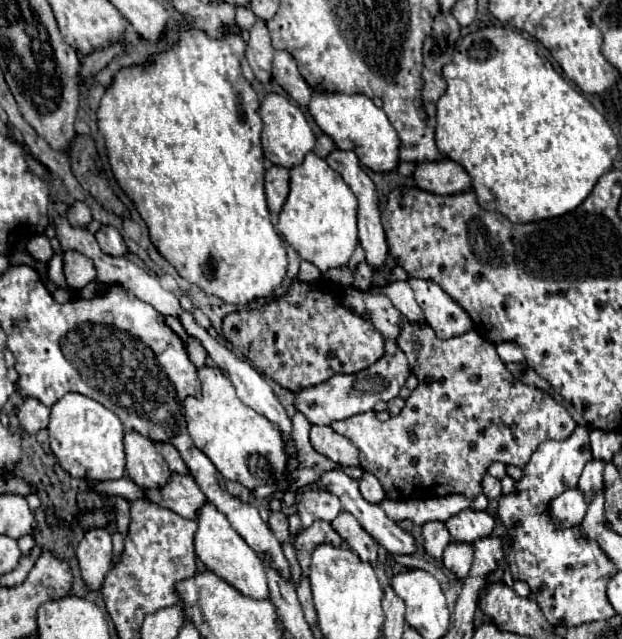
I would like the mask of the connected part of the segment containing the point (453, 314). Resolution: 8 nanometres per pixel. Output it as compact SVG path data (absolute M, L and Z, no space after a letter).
M409 277L407 283L415 293L415 299L425 315L425 321L433 327L439 339L459 337L473 329L469 313L453 297L449 297L437 283L415 277Z

